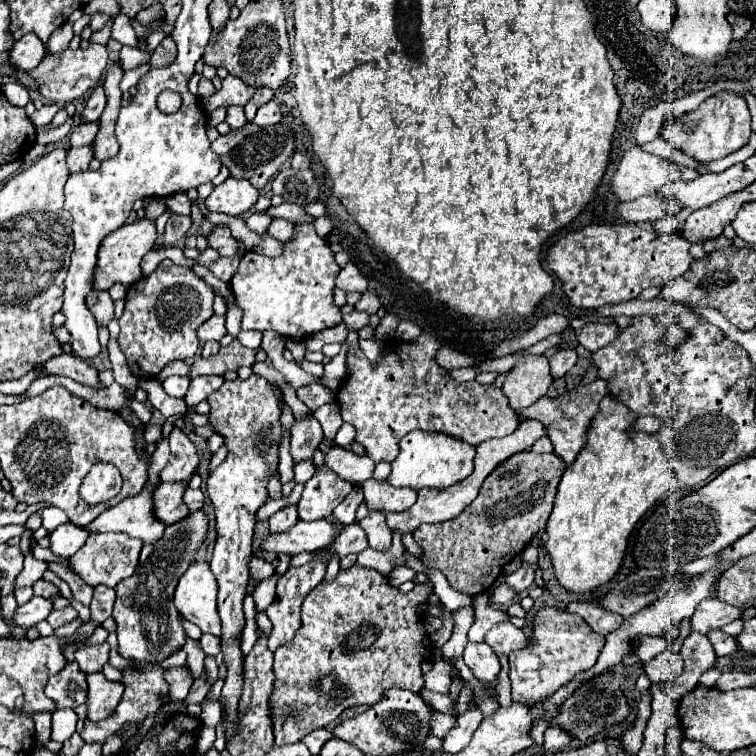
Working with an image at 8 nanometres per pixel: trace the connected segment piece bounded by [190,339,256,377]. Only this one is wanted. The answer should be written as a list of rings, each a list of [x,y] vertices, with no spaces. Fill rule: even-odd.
[[[234,339],[228,347],[220,347],[220,351],[214,357],[198,357],[192,363],[192,373],[190,377],[196,375],[222,375],[226,371],[238,371],[238,367],[242,365],[252,365],[254,363],[254,355],[256,351],[246,349],[244,345],[238,343],[238,339]],[[198,369],[206,369],[206,371],[198,371]],[[216,369],[226,369],[226,371],[216,371]]]

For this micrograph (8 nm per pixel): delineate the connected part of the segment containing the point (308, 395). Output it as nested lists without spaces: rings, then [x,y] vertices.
[[[312,383],[306,387],[296,389],[296,395],[300,401],[304,401],[308,405],[310,411],[316,411],[318,407],[326,405],[326,403],[336,403],[336,395],[332,389],[326,389],[322,383]]]

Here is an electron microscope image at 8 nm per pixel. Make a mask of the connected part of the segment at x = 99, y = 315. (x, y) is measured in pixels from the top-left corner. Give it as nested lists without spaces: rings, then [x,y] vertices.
[[[90,291],[86,297],[86,305],[96,317],[98,327],[106,327],[114,317],[114,301],[108,291]]]

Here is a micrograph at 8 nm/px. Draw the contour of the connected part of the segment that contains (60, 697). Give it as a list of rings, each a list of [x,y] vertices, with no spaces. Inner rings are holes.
[[[68,663],[60,673],[50,677],[44,693],[56,703],[56,709],[74,709],[86,703],[86,675],[80,673],[80,669],[76,669],[76,663]]]

